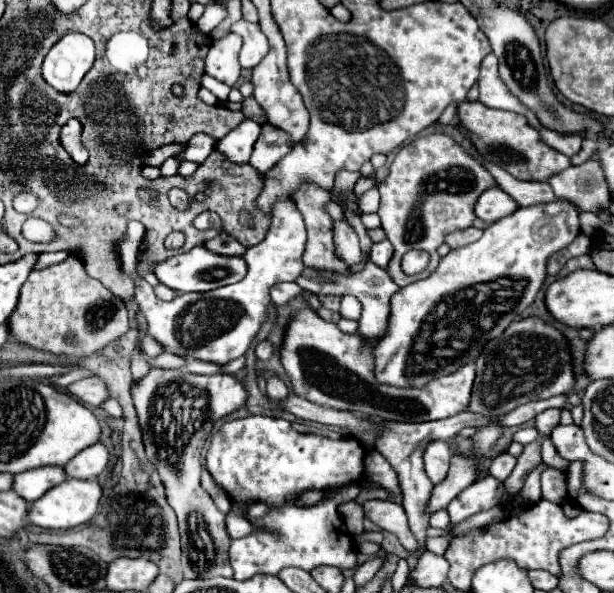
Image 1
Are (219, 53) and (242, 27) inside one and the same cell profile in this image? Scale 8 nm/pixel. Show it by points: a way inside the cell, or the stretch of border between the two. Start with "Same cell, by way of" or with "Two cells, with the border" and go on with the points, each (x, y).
Two cells, with the border (231, 33), (239, 34), (241, 36), (241, 39), (243, 39), (243, 46), (242, 50), (240, 50), (239, 57), (240, 68)

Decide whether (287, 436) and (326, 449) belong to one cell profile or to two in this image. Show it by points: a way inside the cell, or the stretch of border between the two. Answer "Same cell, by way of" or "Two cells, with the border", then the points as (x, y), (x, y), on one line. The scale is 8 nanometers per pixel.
Same cell, by way of (300, 459), (315, 468)

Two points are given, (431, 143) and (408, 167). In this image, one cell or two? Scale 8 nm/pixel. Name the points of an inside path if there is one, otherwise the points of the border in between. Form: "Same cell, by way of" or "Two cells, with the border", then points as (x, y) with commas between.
Same cell, by way of (420, 151)

